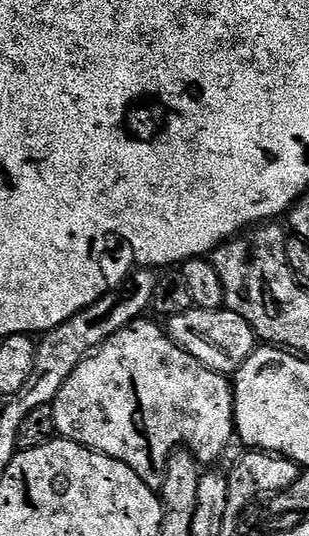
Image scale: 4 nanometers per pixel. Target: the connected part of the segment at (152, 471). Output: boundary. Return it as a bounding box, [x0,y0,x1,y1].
[54,321,235,491]

